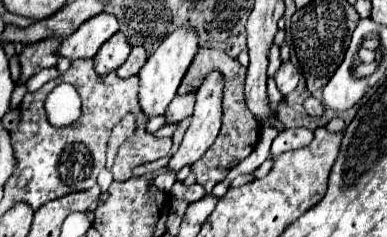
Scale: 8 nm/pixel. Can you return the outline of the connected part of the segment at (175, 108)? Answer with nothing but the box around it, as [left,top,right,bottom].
[165,90,197,122]

